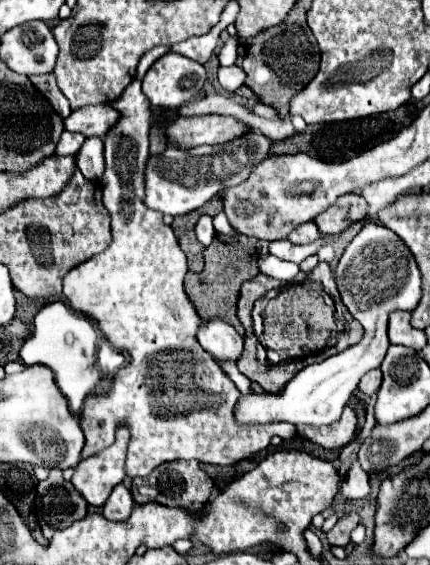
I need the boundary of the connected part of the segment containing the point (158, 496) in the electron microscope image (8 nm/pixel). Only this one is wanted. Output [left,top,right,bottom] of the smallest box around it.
[133,460,213,506]

